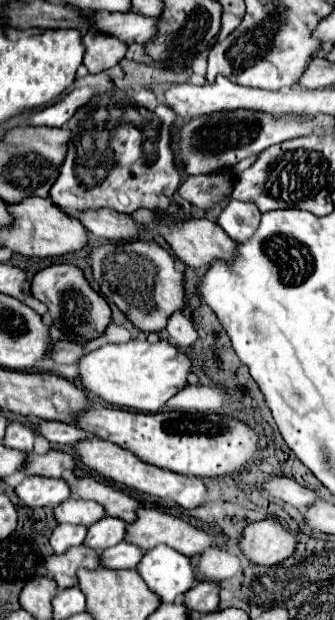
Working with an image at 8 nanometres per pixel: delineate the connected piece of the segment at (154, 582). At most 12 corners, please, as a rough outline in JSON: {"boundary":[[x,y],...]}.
{"boundary":[[164,544],[136,570],[174,602],[196,582],[192,560]]}

